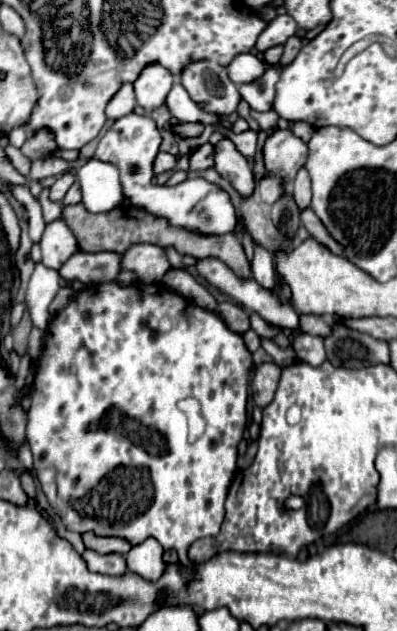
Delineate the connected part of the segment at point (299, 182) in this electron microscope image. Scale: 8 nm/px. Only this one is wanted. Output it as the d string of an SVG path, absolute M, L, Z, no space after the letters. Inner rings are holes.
M305 167L297 173L297 177L293 181L293 199L301 211L311 205L311 181L309 181Z

